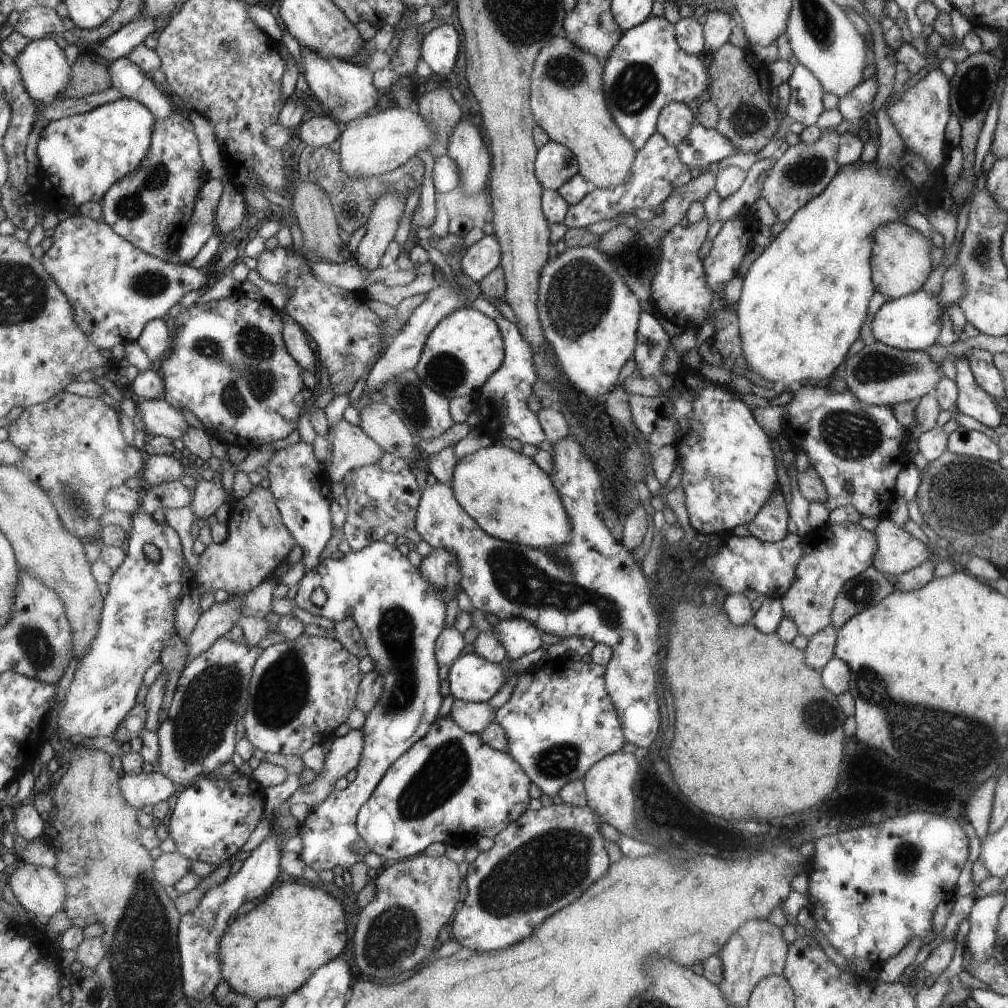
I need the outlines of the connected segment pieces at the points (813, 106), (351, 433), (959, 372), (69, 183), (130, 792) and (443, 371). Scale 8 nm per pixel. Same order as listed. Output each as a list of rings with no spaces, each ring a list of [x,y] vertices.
[[[799,63],[793,67],[786,82],[790,88],[786,116],[789,121],[799,122],[803,126],[815,125],[819,114],[823,112],[822,92],[819,81],[807,68]]]
[[[341,419],[329,428],[331,434],[331,464],[327,468],[330,482],[339,482],[345,472],[375,464],[383,456],[383,448],[375,444],[360,427]]]
[[[965,355],[955,358],[952,363],[956,370],[954,381],[958,390],[954,408],[989,428],[995,428],[1001,422],[999,412],[995,414],[995,404],[991,396],[983,392],[981,386],[975,382]]]
[[[129,97],[51,122],[42,129],[36,146],[38,162],[46,176],[41,186],[56,207],[77,208],[86,202],[100,203],[115,182],[139,166],[147,154],[151,126],[155,122],[157,118],[150,109]]]
[[[156,769],[148,774],[139,772],[135,776],[122,774],[123,776],[119,779],[121,792],[133,808],[153,806],[157,802],[167,801],[169,796],[175,792],[176,786],[173,782]]]
[[[457,308],[443,316],[429,332],[421,356],[415,366],[415,374],[433,392],[450,398],[474,396],[487,378],[498,370],[506,354],[502,333],[493,318],[475,309]]]

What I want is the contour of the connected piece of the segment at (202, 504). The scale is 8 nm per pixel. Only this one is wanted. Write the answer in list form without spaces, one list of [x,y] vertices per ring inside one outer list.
[[[214,475],[211,481],[197,477],[194,494],[188,505],[191,506],[195,519],[201,523],[213,515],[221,504],[228,504],[228,495],[231,497],[232,494],[225,493],[219,475]]]

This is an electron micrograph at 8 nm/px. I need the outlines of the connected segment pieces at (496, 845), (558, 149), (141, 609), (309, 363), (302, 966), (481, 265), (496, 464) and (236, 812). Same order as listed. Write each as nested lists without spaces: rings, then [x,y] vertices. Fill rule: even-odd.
[[[561,803],[559,805],[551,805],[547,807],[540,807],[538,810],[527,809],[522,812],[522,815],[513,822],[507,824],[505,828],[498,835],[495,835],[493,839],[493,846],[485,852],[478,852],[477,856],[472,862],[468,863],[465,875],[465,894],[463,902],[460,904],[459,910],[455,912],[455,916],[449,920],[451,924],[451,937],[455,942],[459,942],[461,946],[467,946],[467,948],[475,948],[475,950],[499,950],[499,948],[505,948],[505,946],[511,946],[515,942],[519,942],[525,934],[529,936],[529,930],[539,924],[539,920],[545,920],[549,914],[555,914],[559,912],[561,908],[565,908],[567,904],[571,904],[573,900],[577,900],[579,896],[585,892],[585,888],[599,880],[607,868],[609,868],[609,860],[607,859],[607,853],[604,849],[603,836],[598,831],[598,826],[603,823],[603,820],[591,812],[591,808],[585,807],[573,807]]]
[[[551,139],[539,147],[538,158],[535,159],[535,176],[544,189],[556,191],[577,174],[578,162],[570,149]]]
[[[141,506],[130,518],[127,556],[108,584],[110,591],[104,600],[101,630],[91,642],[89,654],[78,662],[63,707],[57,714],[60,737],[72,741],[111,736],[119,730],[134,707],[135,694],[141,686],[145,668],[153,660],[157,662],[161,644],[169,636],[177,634],[177,630],[173,630],[173,604],[177,604],[183,588],[179,580],[183,560],[179,536],[166,521],[157,524]],[[145,543],[157,548],[157,562],[151,561],[143,553],[141,548]]]
[[[293,319],[283,322],[283,342],[290,351],[290,355],[299,363],[300,367],[315,373],[313,351],[309,348],[309,337],[306,332]]]
[[[282,881],[277,888],[271,889],[263,902],[239,915],[239,918],[235,918],[227,926],[226,932],[223,932],[218,951],[220,980],[225,980],[229,990],[233,990],[235,994],[243,994],[254,1001],[286,997],[301,987],[319,967],[339,956],[345,940],[345,912],[341,908],[341,902],[315,886]]]
[[[483,235],[483,238],[466,247],[462,253],[461,272],[478,283],[485,274],[500,264],[500,258],[498,239],[493,235]]]
[[[499,442],[480,448],[454,464],[449,486],[454,491],[455,500],[474,517],[483,532],[499,540],[527,546],[527,548],[555,548],[571,540],[570,517],[563,508],[562,497],[554,489],[553,481],[543,472],[531,457],[515,452]]]
[[[239,775],[233,780],[216,779],[215,777],[203,777],[193,784],[185,786],[179,792],[175,805],[170,809],[168,819],[168,836],[173,840],[175,851],[187,860],[201,860],[205,864],[218,866],[225,860],[235,855],[246,840],[250,838],[251,832],[258,826],[263,817],[263,785],[259,784],[253,777]]]

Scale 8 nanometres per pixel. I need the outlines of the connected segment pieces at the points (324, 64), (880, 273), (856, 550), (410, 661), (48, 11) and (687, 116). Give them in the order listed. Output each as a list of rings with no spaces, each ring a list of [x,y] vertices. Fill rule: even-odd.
[[[300,48],[300,53],[306,83],[321,102],[322,110],[336,122],[341,131],[347,126],[347,122],[371,114],[381,93],[373,86],[371,70],[337,58],[321,58],[317,52],[309,48]]]
[[[887,222],[871,232],[871,276],[874,277],[875,292],[879,292],[883,297],[896,299],[921,289],[921,284],[931,272],[931,263],[929,244],[919,232],[905,226],[905,223]]]
[[[828,521],[823,527],[811,529],[802,536],[801,543],[803,552],[795,566],[794,580],[780,601],[783,616],[795,623],[798,634],[811,638],[827,624],[831,625],[834,600],[841,594],[847,580],[872,566],[878,542],[873,532],[861,528],[857,523],[846,521],[835,524]]]
[[[376,540],[361,550],[349,551],[339,560],[332,557],[325,558],[319,563],[319,566],[315,566],[309,572],[304,572],[297,584],[297,591],[291,604],[313,614],[313,616],[327,618],[333,623],[351,618],[363,638],[369,658],[373,660],[373,669],[384,679],[381,696],[379,696],[377,704],[365,715],[363,726],[360,728],[363,734],[363,748],[358,766],[355,767],[354,780],[347,783],[340,791],[331,789],[321,804],[308,810],[308,816],[305,817],[297,831],[302,842],[299,856],[305,865],[313,868],[317,873],[332,870],[335,866],[348,870],[353,864],[361,862],[364,854],[370,852],[369,847],[357,834],[355,828],[355,816],[359,808],[371,796],[387,768],[426,734],[427,728],[430,728],[430,724],[435,720],[435,714],[439,710],[441,696],[437,690],[439,678],[437,678],[434,642],[445,626],[443,621],[445,602],[443,602],[443,596],[437,592],[437,588],[433,584],[429,584],[419,574],[419,569],[407,561],[407,555],[403,556],[399,553],[396,544]],[[318,587],[325,594],[325,602],[321,606],[313,605],[309,600],[311,592]]]
[[[41,5],[31,6],[20,13],[15,30],[32,40],[42,39],[59,32],[63,33],[63,19],[55,9]]]
[[[671,101],[662,108],[657,120],[657,130],[669,142],[673,148],[677,149],[679,142],[687,136],[693,125],[693,112],[686,104]]]

